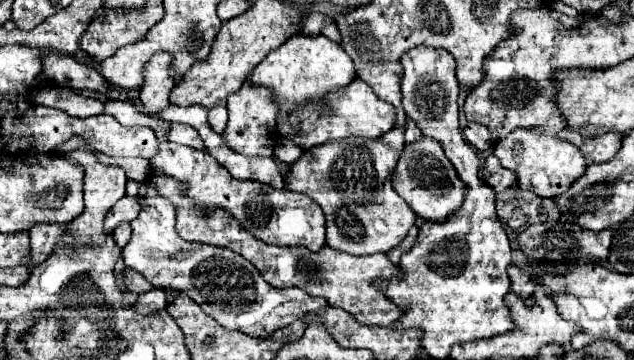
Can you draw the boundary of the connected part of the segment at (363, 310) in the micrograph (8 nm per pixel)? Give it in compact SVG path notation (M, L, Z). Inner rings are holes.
M151 171L149 185L157 189L159 195L169 199L177 213L175 229L185 241L199 241L213 247L227 247L247 261L251 261L257 271L263 275L263 279L273 287L299 287L309 295L317 295L327 299L331 307L339 307L347 313L351 313L357 321L365 325L393 325L401 317L401 309L393 305L375 285L373 281L377 277L397 277L399 267L395 267L387 255L367 255L367 257L355 257L345 251L323 247L317 253L311 253L305 247L273 247L257 237L253 237L247 229L241 229L239 221L233 219L231 213L227 213L221 207L205 207L189 197L185 197L185 185L179 183L173 177L167 177L161 171Z

